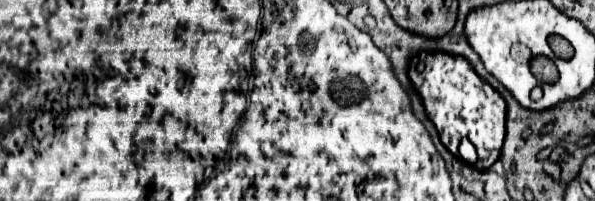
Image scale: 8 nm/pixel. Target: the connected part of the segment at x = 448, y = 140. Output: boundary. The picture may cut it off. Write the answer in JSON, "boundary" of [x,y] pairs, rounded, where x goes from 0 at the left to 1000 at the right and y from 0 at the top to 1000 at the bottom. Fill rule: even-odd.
{"boundary":[[[714,259],[694,279],[687,308],[687,388],[748,736],[768,776],[768,716],[778,677],[785,677],[805,766],[798,836],[825,836],[825,816],[839,786],[849,687],[849,498],[798,368],[782,289],[761,269]]]}

